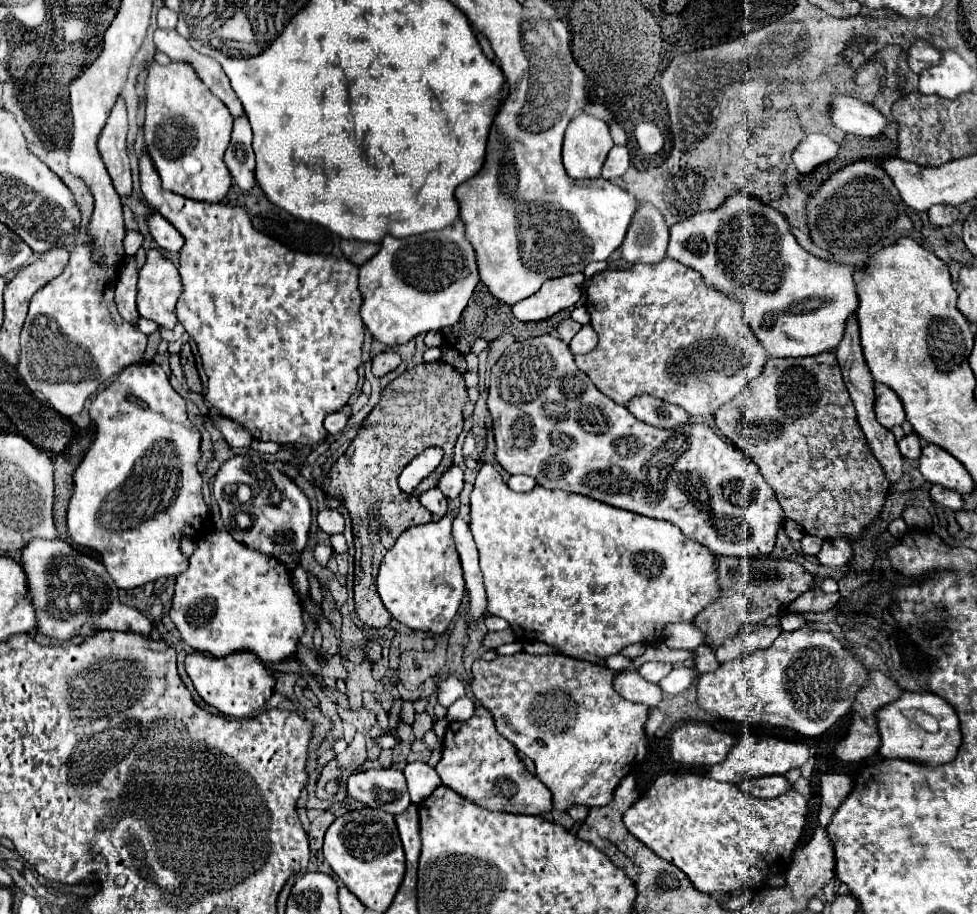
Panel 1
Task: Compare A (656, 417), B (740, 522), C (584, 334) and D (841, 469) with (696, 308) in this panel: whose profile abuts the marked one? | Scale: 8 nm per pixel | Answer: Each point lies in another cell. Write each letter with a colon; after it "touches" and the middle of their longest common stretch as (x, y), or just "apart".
A: touches (662, 400)
B: touches (594, 384)
C: touches (596, 343)
D: touches (742, 389)

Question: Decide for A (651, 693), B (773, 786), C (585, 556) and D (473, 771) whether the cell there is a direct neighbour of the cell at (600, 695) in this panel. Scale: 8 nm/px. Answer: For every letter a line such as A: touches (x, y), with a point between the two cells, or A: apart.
A: touches (622, 696)
B: apart
C: touches (580, 660)
D: touches (496, 728)

